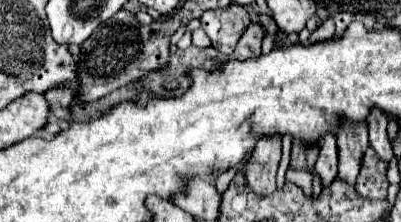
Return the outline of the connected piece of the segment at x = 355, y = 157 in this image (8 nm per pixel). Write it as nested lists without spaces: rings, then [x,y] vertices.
[[[344,122],[344,126],[338,128],[336,138],[338,138],[338,152],[340,152],[338,176],[340,176],[340,180],[348,182],[350,186],[356,186],[362,158],[370,146],[368,126],[364,126],[364,124],[352,126],[352,122]]]

